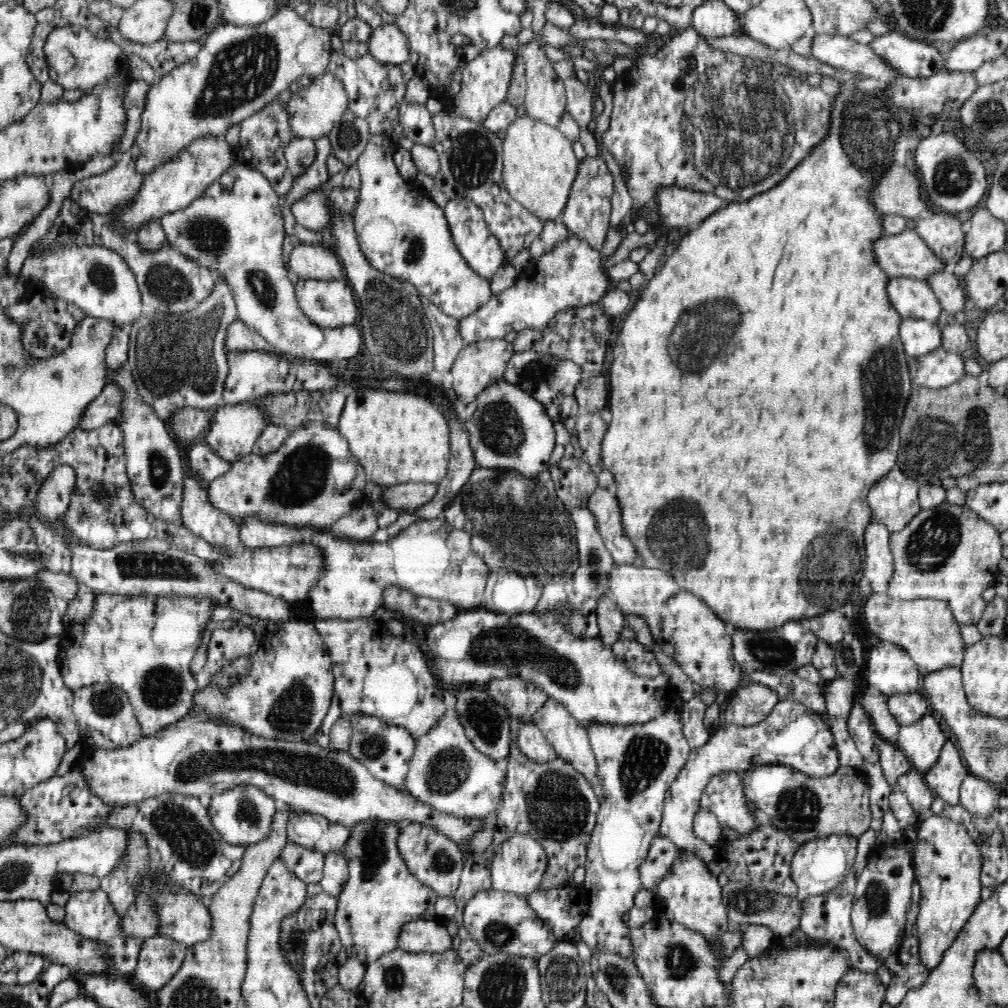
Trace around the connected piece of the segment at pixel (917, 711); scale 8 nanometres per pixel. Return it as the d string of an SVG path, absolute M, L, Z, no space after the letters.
M922 691L896 693L887 696L889 712L899 725L911 725L927 713L926 697Z

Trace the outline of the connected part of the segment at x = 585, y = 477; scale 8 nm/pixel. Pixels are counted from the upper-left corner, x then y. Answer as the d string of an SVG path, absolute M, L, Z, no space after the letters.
M563 457L558 464L549 466L558 499L567 509L587 508L588 500L597 490L597 477L582 458Z

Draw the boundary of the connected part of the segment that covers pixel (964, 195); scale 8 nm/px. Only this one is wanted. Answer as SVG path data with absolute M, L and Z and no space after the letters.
M944 132L938 136L924 138L914 152L917 170L920 170L922 189L928 194L932 205L940 206L945 213L956 213L970 210L976 206L986 194L986 174L984 166L974 158L970 150L962 142L958 142L952 134Z

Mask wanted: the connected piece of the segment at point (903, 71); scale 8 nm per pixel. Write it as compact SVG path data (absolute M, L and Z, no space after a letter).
M896 30L875 36L869 47L900 76L928 78L942 72L945 60L936 47Z

